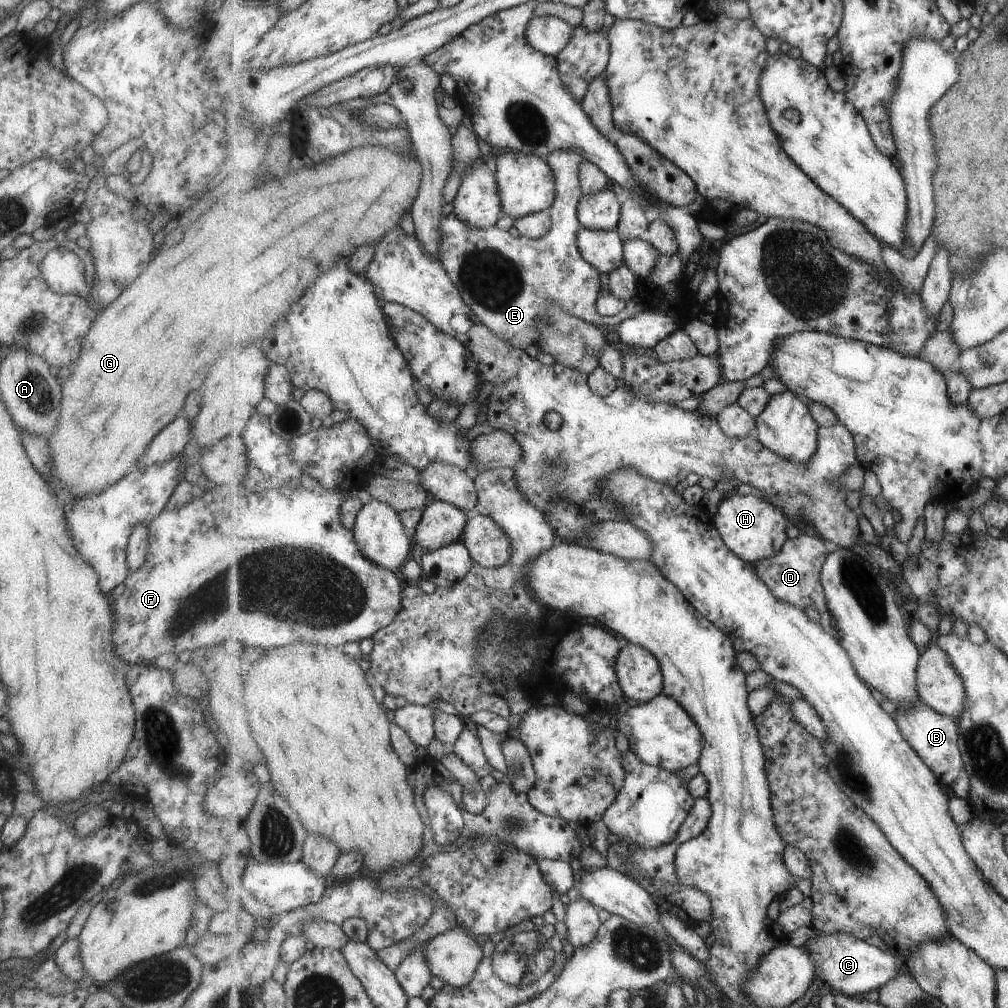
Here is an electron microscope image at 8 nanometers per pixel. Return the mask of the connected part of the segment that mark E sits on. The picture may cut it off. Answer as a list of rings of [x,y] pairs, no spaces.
[[[557,150],[548,157],[548,162],[555,172],[557,180],[556,202],[549,209],[552,213],[552,230],[539,239],[528,238],[520,235],[518,238],[509,234],[508,230],[501,230],[497,226],[492,228],[477,228],[469,226],[469,222],[463,222],[455,212],[441,218],[441,248],[439,248],[439,259],[449,272],[453,282],[457,284],[461,295],[468,306],[481,318],[481,322],[487,324],[497,336],[505,338],[513,346],[527,350],[531,344],[537,346],[537,340],[541,332],[537,328],[537,316],[549,306],[549,302],[555,302],[569,310],[569,314],[579,316],[587,322],[593,322],[597,326],[619,325],[623,320],[637,315],[648,308],[648,303],[635,296],[625,303],[625,308],[615,316],[601,316],[597,310],[597,300],[603,294],[603,282],[601,274],[586,262],[581,255],[580,247],[577,244],[577,232],[582,228],[578,218],[578,209],[584,191],[580,182],[581,164],[586,158],[579,152],[571,150]]]

